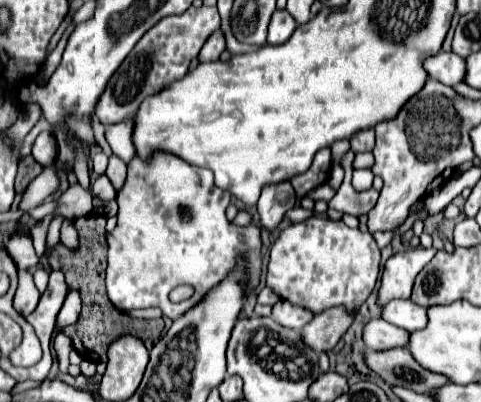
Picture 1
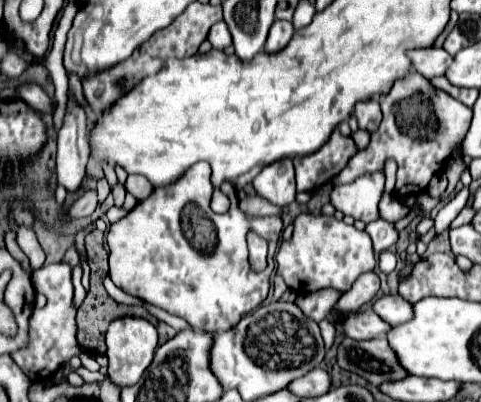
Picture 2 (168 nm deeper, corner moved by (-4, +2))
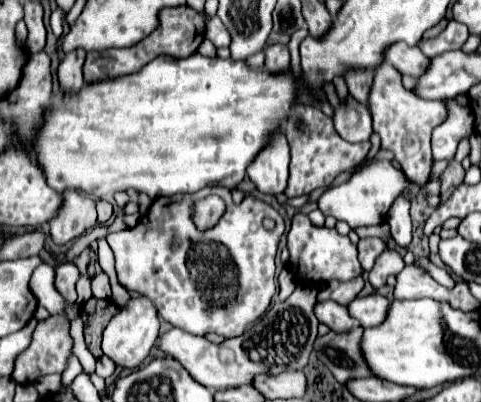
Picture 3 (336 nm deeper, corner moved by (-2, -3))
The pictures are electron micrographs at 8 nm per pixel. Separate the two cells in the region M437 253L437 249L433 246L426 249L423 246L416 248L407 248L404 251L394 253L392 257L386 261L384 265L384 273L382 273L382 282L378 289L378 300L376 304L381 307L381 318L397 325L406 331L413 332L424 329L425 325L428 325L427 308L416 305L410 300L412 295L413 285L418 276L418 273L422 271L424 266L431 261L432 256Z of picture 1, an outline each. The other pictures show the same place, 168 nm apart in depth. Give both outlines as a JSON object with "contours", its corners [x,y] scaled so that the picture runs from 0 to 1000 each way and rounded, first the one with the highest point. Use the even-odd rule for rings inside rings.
{"contours":[[[[879,612],[852,614],[819,629],[798,659],[782,756],[796,766],[817,744],[852,746],[869,679],[906,629],[909,619],[900,612],[892,619]]],[[[817,744],[792,766],[792,791],[850,826],[877,821],[890,808],[888,766],[854,746]]]]}

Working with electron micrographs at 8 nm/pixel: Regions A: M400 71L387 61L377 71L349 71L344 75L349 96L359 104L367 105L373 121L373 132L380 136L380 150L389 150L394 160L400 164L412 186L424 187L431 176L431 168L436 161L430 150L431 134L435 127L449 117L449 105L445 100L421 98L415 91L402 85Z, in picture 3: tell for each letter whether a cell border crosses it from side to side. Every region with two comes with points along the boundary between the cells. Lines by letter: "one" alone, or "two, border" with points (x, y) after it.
A: two, border (374, 72), (367, 97), (367, 105)

